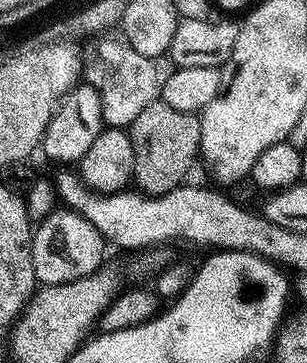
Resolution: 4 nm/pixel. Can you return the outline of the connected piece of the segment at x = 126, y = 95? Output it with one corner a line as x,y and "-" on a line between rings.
110,36
95,39
96,47
92,50
92,59
83,63
82,74
87,85
98,92
105,123
112,128
128,128
138,112
142,112
142,108
160,101
162,88
172,75
174,67
167,57
142,56
123,37
108,37

